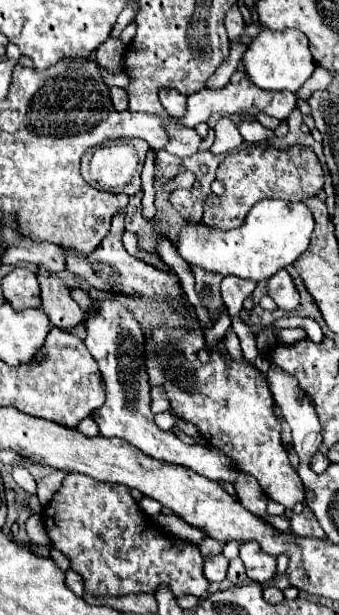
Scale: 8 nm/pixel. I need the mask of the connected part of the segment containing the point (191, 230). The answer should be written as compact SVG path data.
M266 199L250 209L240 229L218 231L210 229L202 221L188 221L188 225L180 233L176 249L178 255L184 257L184 261L188 261L190 265L200 265L206 271L262 281L294 263L308 249L312 231L314 219L304 203Z

